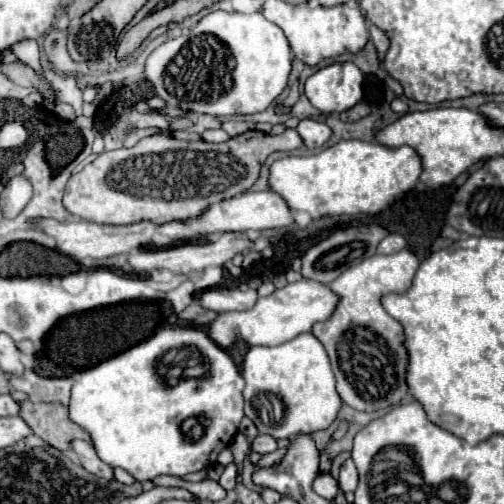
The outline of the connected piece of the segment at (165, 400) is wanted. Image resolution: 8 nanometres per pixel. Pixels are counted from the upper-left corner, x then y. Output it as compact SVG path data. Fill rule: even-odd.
M133 301L105 307L108 307L110 317L108 355L100 359L100 365L84 369L72 385L68 417L90 435L96 455L106 465L122 467L140 483L146 479L156 479L158 475L184 477L214 465L218 453L234 439L244 417L244 379L236 365L242 365L248 345L234 343L228 355L202 329L162 325L164 315L155 302ZM122 311L134 313L120 317ZM148 317L154 317L154 325L158 329L148 329ZM186 345L200 349L210 365L210 375L182 379L174 387L162 385L160 377L156 375L156 359L164 353L164 347ZM190 417L206 419L204 433L196 441L188 441L180 429L182 421Z

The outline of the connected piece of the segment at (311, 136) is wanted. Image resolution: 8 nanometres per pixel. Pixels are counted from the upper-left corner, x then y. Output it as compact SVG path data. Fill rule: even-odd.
M302 119L296 131L308 149L322 147L332 135L332 129L324 121L314 121L314 119Z

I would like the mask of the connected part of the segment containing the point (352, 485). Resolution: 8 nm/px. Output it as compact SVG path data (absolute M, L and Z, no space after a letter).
M346 459L344 465L340 467L338 481L340 481L340 487L342 487L344 493L354 491L358 487L358 471L356 471L356 465L354 465L352 459Z

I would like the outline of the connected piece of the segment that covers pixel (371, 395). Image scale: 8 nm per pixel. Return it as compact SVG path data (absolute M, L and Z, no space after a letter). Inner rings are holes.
M402 249L392 255L372 255L372 257L364 259L362 263L352 265L352 269L346 269L336 281L332 281L328 285L332 289L332 293L336 293L340 297L340 301L338 301L332 317L324 323L316 323L312 327L312 333L324 345L324 349L330 357L332 371L336 375L338 395L342 397L342 401L346 405L350 405L358 411L382 415L388 409L394 409L396 405L400 405L402 399L408 395L408 385L406 385L408 357L406 357L402 327L398 321L394 321L384 311L384 307L380 305L380 297L386 293L404 293L412 285L416 269L418 269L418 257L412 251Z

